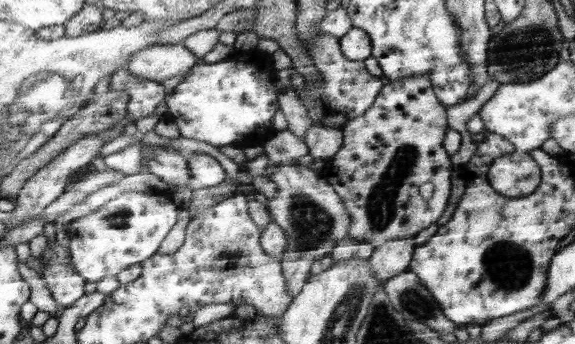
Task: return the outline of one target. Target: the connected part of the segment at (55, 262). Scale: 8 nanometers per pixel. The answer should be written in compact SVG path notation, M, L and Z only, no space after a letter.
M58 243L54 245L54 248L48 245L38 260L48 263L48 268L40 273L45 287L50 290L56 303L67 308L74 305L84 295L86 283L71 266L69 250Z

